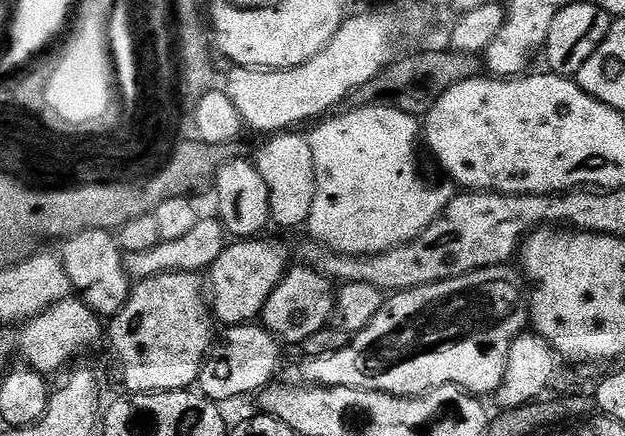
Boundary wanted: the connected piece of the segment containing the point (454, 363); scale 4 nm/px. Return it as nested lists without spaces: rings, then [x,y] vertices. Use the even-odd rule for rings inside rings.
[[[495,265],[489,269],[480,269],[476,273],[467,273],[465,277],[455,277],[449,281],[439,281],[433,285],[419,285],[417,289],[393,292],[385,300],[382,311],[378,311],[378,315],[374,315],[374,319],[370,319],[366,328],[355,334],[346,347],[342,347],[342,351],[325,357],[309,357],[301,360],[299,380],[308,385],[333,385],[334,387],[354,387],[366,391],[382,391],[395,397],[421,397],[422,394],[428,393],[431,389],[437,389],[443,385],[458,385],[473,395],[495,394],[496,388],[504,381],[506,363],[514,339],[525,332],[530,325],[530,297],[526,292],[526,282],[523,276],[515,268],[513,269],[508,265]]]

